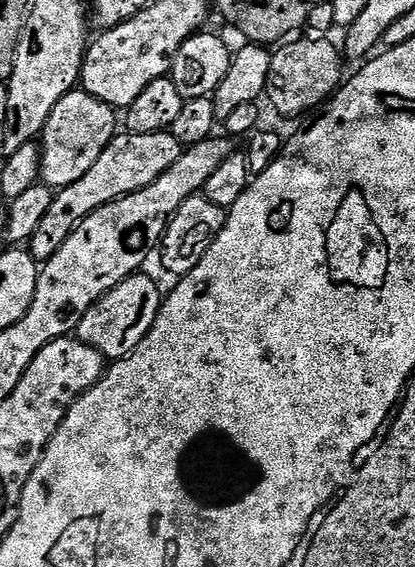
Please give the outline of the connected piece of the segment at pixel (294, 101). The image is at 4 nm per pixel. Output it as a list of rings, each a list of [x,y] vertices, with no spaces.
[[[306,37],[286,41],[271,54],[271,73],[268,74],[265,98],[285,116],[297,116],[321,102],[326,103],[336,93],[344,77],[340,49],[337,50],[328,37]]]

